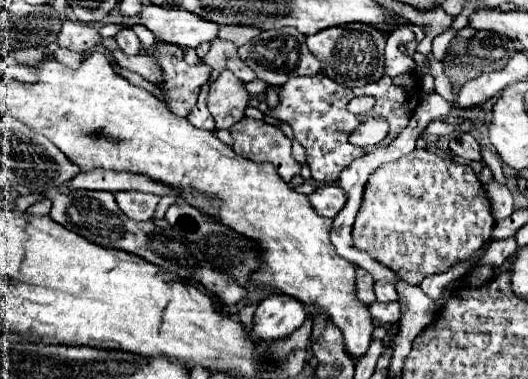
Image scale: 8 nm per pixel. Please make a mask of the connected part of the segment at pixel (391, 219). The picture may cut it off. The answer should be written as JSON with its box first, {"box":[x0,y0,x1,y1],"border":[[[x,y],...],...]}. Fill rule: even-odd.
{"box":[353,148,495,286],"border":[[[415,148],[411,154],[377,168],[365,186],[363,204],[353,224],[353,244],[367,252],[377,262],[391,268],[401,280],[419,286],[427,276],[447,272],[451,266],[471,260],[489,240],[495,220],[491,216],[491,202],[483,184],[469,164],[441,158],[427,148]]]}

